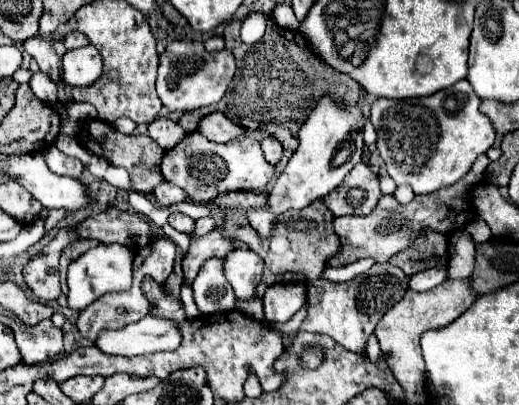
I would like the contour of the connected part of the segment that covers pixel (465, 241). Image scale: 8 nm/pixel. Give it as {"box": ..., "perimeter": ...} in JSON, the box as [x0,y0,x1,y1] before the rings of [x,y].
{"box":[449,229,475,279],"perimeter":[[[459,229],[449,237],[449,279],[469,277],[475,265],[475,241],[465,231]]]}

